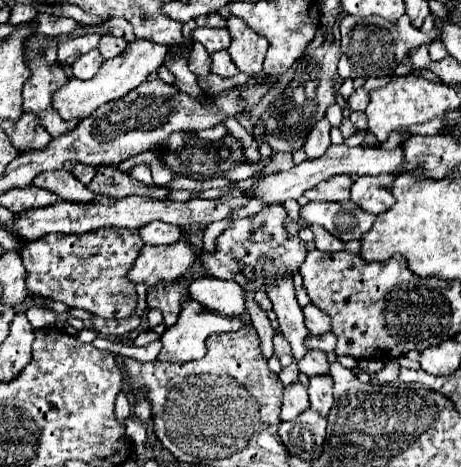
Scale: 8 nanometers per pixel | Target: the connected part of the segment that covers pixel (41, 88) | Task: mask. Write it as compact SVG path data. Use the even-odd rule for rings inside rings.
M38 56L30 60L28 66L32 70L32 76L24 84L24 94L22 94L24 110L34 112L40 118L40 124L50 132L52 138L62 136L64 132L70 132L72 128L76 128L76 124L64 124L64 120L60 120L60 116L56 116L56 112L52 112L52 106L50 106L52 92L56 92L56 88L60 88L68 80L60 64L46 64L46 60Z

